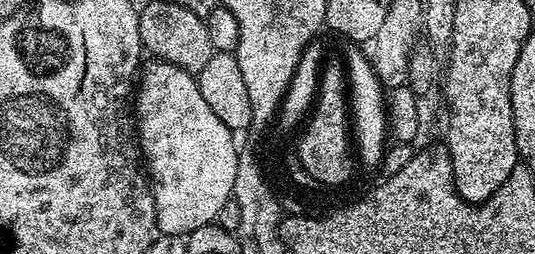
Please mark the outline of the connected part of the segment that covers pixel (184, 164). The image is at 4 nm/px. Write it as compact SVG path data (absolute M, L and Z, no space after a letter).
M159 60L153 61L151 64L153 66L148 71L146 71L147 69L143 71L143 74L145 73L144 79L142 79L142 74L138 82L138 93L134 98L134 114L138 119L138 142L142 147L142 154L146 159L147 169L150 171L152 195L156 198L156 224L159 233L164 236L187 236L198 228L213 225L218 212L222 212L222 204L226 204L232 198L238 149L236 150L236 142L232 139L235 138L233 131L228 130L226 124L222 124L222 120L218 120L218 116L214 116L214 112L210 112L210 104L206 104L206 100L202 100L199 81L189 71L178 68L169 62L161 62Z

